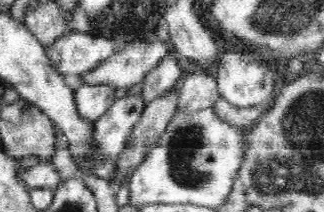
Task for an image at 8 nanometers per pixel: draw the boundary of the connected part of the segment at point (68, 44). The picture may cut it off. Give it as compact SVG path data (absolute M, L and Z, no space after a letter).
M69 32L58 37L52 47L51 62L63 77L81 76L115 53L115 43L103 36Z

